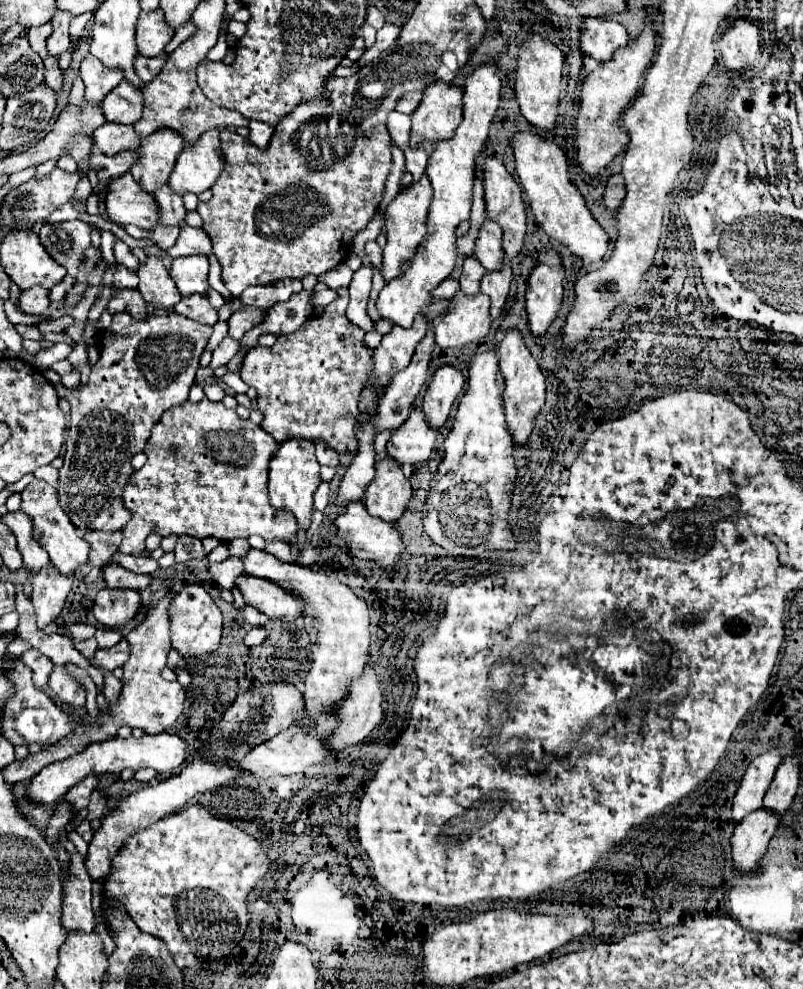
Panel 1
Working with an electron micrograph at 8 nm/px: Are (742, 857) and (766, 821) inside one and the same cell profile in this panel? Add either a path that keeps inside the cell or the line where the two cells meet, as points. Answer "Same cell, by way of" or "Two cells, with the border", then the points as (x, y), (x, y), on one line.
Same cell, by way of (743, 857), (754, 841)

